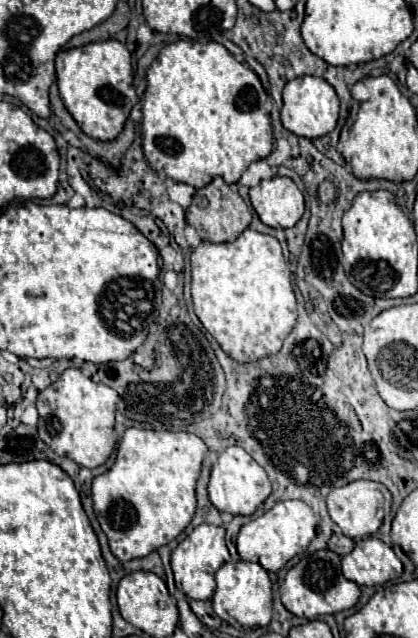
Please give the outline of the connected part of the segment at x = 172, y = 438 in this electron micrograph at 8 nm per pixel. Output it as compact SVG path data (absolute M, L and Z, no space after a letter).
M139 428L125 430L119 442L115 464L105 474L93 478L91 486L93 510L97 514L101 530L109 540L109 548L115 558L119 558L121 562L143 558L175 540L189 526L197 506L195 484L201 474L201 462L205 458L205 452L207 452L205 442L189 432L169 432L169 430L157 432Z

